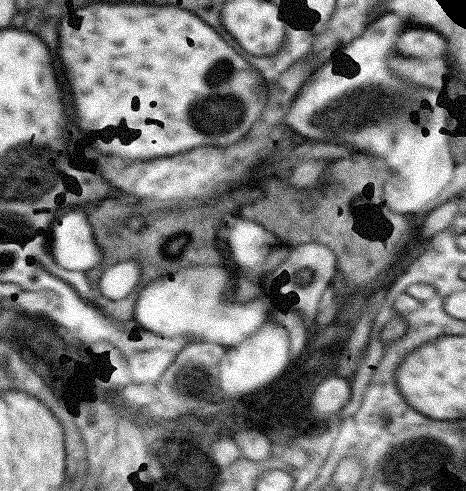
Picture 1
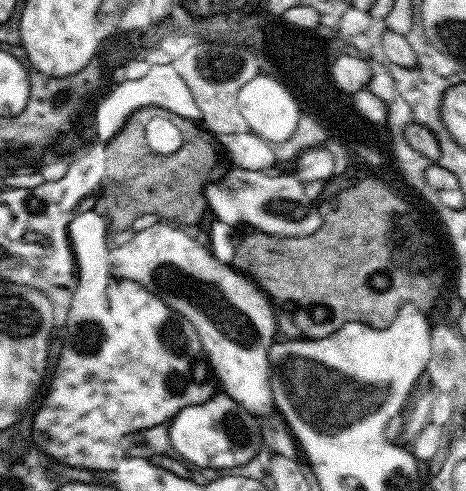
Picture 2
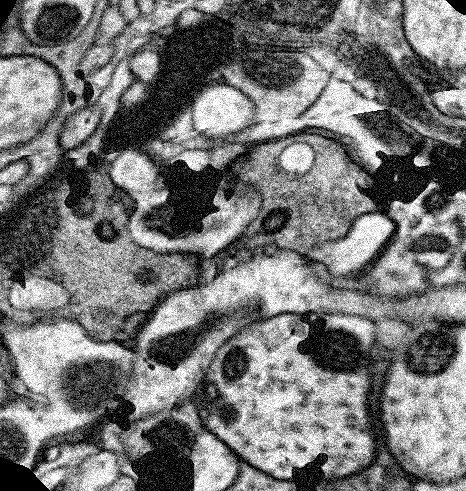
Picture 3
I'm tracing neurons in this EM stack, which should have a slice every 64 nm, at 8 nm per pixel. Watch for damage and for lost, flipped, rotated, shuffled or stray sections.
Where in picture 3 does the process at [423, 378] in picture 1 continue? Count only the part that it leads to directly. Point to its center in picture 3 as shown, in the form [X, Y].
[9, 100]

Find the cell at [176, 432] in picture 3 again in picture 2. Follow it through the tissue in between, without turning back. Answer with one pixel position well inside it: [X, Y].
[219, 433]

